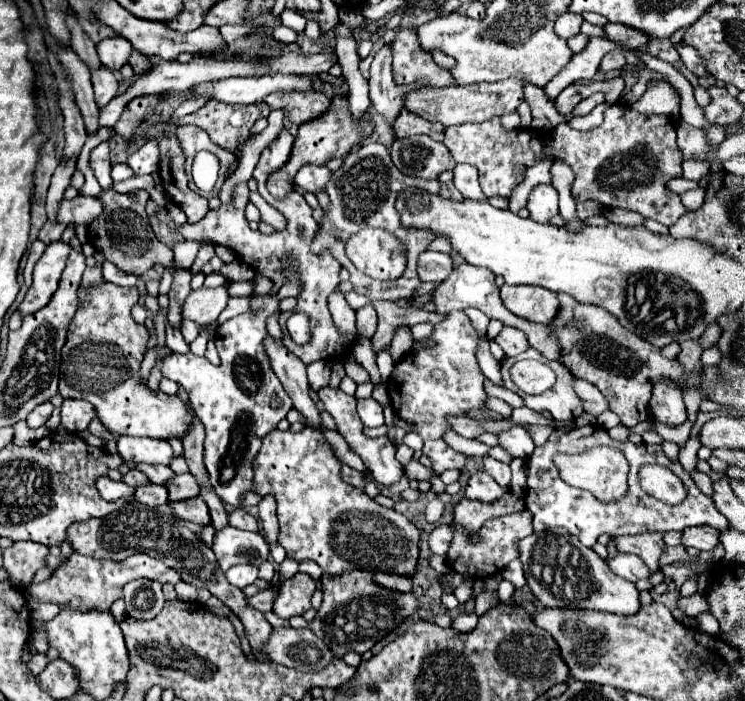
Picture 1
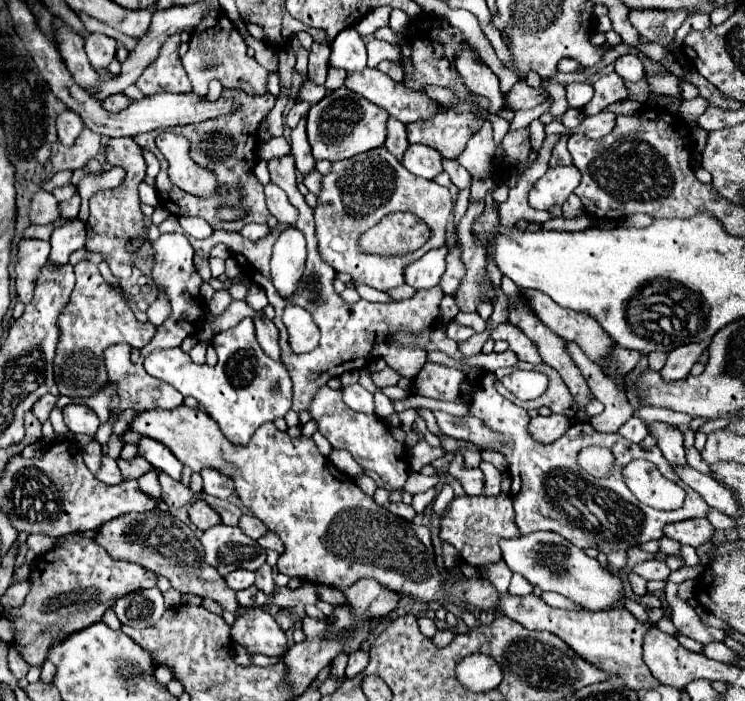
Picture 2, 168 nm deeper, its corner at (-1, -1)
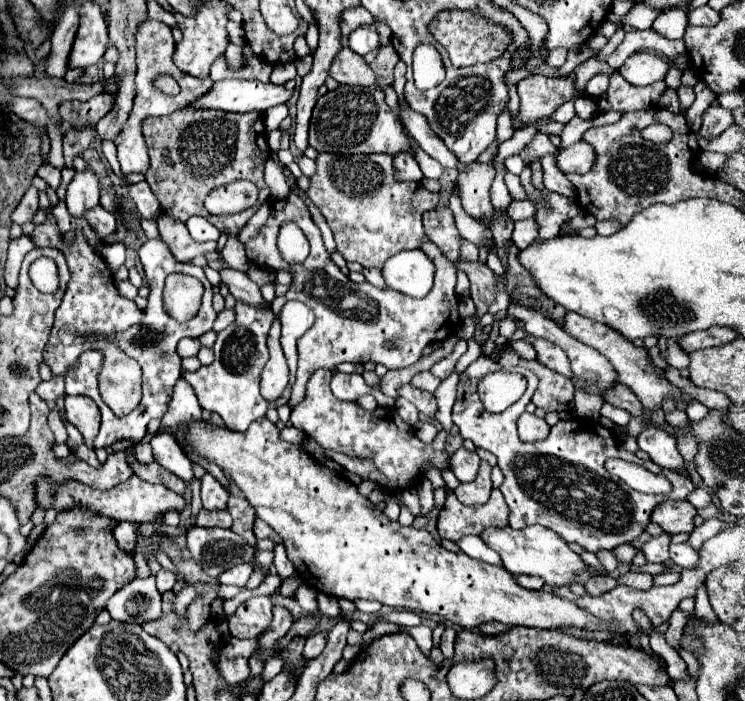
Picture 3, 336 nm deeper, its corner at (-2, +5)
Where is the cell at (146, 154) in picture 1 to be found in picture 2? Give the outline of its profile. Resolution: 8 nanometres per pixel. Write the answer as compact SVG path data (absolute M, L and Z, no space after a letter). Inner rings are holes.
M144 180L140 182L140 198L142 198L142 202L144 202L144 204L148 204L148 206L158 206L158 204L160 204L160 202L158 202L156 188L148 186Z

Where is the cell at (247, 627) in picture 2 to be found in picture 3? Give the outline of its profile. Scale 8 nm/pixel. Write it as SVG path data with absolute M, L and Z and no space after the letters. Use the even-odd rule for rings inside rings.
M257 596L245 600L237 612L227 620L229 634L233 638L257 638L265 628L269 626L273 614L271 614L271 598L269 596Z

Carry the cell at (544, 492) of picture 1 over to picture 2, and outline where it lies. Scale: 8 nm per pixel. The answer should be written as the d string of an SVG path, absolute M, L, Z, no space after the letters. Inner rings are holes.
M492 374L482 376L482 380L478 382L476 394L472 398L470 414L476 418L482 418L492 430L504 434L506 440L512 442L510 446L498 448L498 452L502 452L510 462L510 468L508 468L508 476L512 478L510 498L514 502L516 524L522 534L530 534L538 530L552 530L552 532L562 534L568 542L572 542L578 548L594 546L600 552L608 554L610 550L628 550L648 540L662 538L664 526L690 520L690 518L706 518L710 512L710 506L704 502L704 498L700 498L696 490L680 482L672 464L664 458L658 446L642 448L640 444L632 444L620 434L598 432L592 428L590 422L574 422L570 430L562 434L558 440L554 440L552 444L536 442L528 432L528 424L530 424L528 412L496 392ZM592 444L606 446L614 452L616 466L614 466L612 476L598 480L578 468L576 464L578 450L592 446ZM636 458L654 462L664 476L670 476L686 490L688 498L680 510L670 510L670 512L654 510L638 502L636 496L632 496L630 488L622 480L622 468Z

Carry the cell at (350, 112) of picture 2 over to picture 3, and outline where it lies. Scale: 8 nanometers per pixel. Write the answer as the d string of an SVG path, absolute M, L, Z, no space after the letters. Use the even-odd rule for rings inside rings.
M339 86L337 90L321 96L311 116L309 146L313 146L317 152L333 152L333 154L383 152L397 156L405 152L413 156L411 142L403 132L403 126L393 114L393 110L385 104L383 90L371 86Z

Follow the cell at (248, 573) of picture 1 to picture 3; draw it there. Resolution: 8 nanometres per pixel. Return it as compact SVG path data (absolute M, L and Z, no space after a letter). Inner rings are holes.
M237 564L237 566L229 568L229 570L225 570L219 576L219 582L221 584L233 584L233 586L245 586L251 574L253 574L251 564Z

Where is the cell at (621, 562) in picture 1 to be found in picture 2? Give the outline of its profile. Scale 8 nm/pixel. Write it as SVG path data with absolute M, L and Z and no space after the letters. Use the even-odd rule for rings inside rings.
M648 560L648 562L638 562L632 572L642 576L644 580L666 580L670 570L664 560Z

